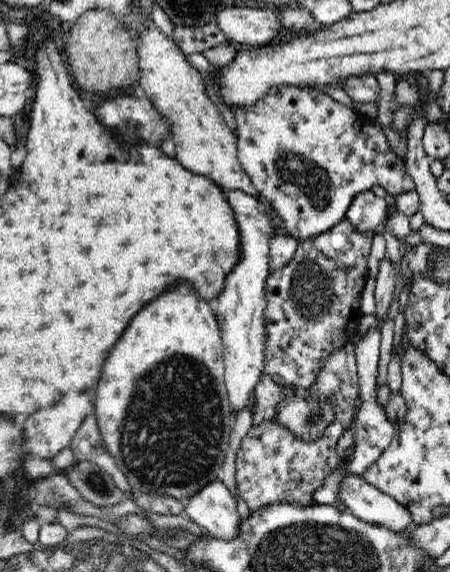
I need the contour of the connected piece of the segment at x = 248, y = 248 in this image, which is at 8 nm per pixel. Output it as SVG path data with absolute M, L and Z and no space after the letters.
M230 189L225 191L228 203L234 211L236 221L238 221L238 230L240 231L240 260L234 267L234 270L226 276L224 288L220 296L216 296L213 301L213 313L217 316L220 326L220 333L223 343L224 365L225 365L225 385L227 394L231 403L231 412L233 418L244 408L253 408L255 400L255 388L258 379L262 373L265 373L265 356L266 356L266 326L265 326L265 308L267 305L265 297L265 284L269 272L269 250L270 241L278 234L275 233L277 228L283 226L281 218L273 212L273 208L265 198L248 195L240 189Z

